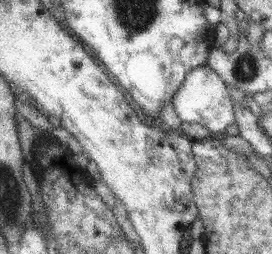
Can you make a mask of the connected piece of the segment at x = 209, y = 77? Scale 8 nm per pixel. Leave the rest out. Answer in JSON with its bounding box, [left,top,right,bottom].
[172,64,236,136]

